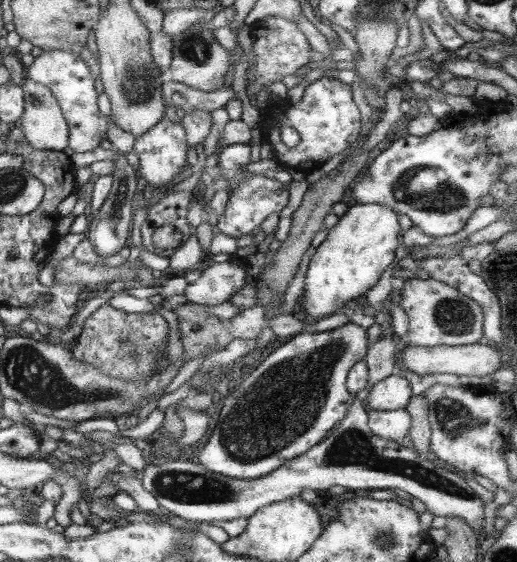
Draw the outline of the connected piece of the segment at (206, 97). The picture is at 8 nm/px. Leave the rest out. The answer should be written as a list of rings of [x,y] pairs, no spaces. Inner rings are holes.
[[[167,78],[162,84],[162,95],[167,106],[175,106],[184,111],[208,110],[214,111],[226,107],[226,103],[234,97],[230,85],[224,85],[216,91],[205,92],[192,89],[186,84],[178,83]]]

